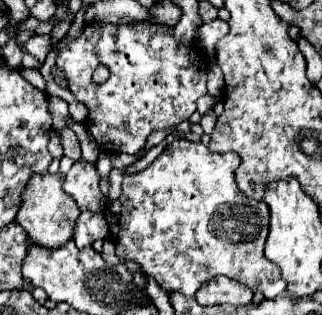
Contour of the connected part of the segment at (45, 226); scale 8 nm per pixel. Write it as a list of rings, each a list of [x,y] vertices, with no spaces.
[[[46,172],[44,176],[34,174],[26,184],[22,208],[18,208],[18,216],[16,216],[16,222],[22,224],[28,238],[46,248],[58,248],[58,246],[66,244],[66,240],[72,238],[74,224],[80,214],[74,200],[62,190],[62,182],[64,182],[64,174],[60,174],[60,172],[58,174]]]

